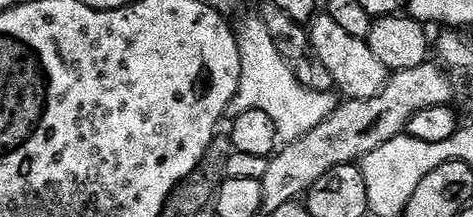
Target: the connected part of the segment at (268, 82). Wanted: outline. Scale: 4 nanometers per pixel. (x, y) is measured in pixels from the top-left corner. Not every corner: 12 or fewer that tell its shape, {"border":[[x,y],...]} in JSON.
{"border":[[259,16],[238,25],[241,79],[227,111],[267,112],[278,143],[307,136],[336,93],[295,80]]}

